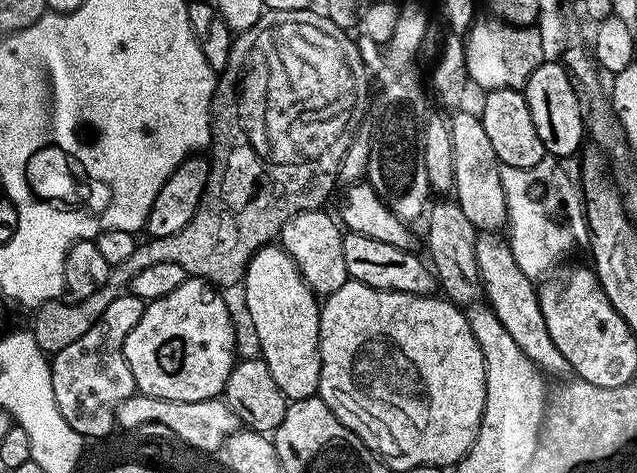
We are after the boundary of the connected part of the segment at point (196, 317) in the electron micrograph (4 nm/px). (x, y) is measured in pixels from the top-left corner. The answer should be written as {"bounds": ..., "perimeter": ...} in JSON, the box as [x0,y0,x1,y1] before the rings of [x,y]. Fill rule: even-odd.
{"bounds":[124,277,238,401],"perimeter":[[[186,277],[177,287],[165,290],[164,295],[157,303],[149,302],[146,310],[142,313],[142,317],[138,321],[138,325],[134,325],[134,329],[130,329],[130,333],[124,342],[124,356],[130,365],[130,373],[134,373],[134,381],[136,382],[136,390],[139,394],[149,395],[155,399],[165,399],[166,401],[206,401],[207,399],[215,399],[223,396],[224,386],[230,377],[232,368],[238,362],[238,354],[236,355],[236,331],[232,327],[228,327],[228,320],[232,315],[228,312],[228,307],[224,303],[220,303],[220,299],[216,295],[212,295],[213,288],[209,286],[205,279],[195,277]]]}

